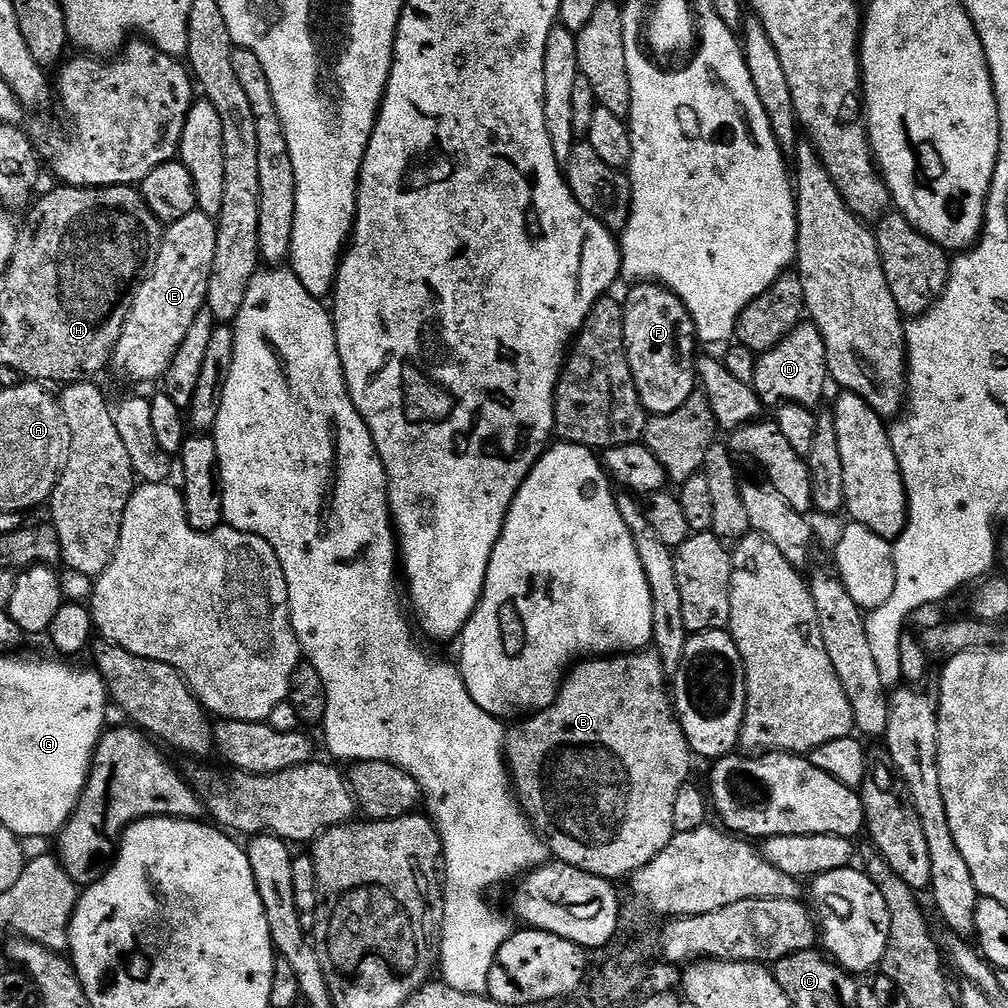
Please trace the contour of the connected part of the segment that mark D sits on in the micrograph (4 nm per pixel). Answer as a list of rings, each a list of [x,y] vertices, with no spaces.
[[[802,322],[794,331],[786,334],[778,346],[759,353],[752,387],[769,409],[775,410],[782,404],[801,404],[804,408],[815,409],[828,384],[830,377],[826,362],[826,342],[822,342],[822,334],[814,325]]]

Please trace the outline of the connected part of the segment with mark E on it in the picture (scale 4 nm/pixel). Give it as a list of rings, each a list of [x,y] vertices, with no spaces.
[[[199,210],[186,214],[186,218],[178,218],[178,222],[163,229],[156,260],[146,279],[140,283],[132,309],[122,326],[122,338],[118,338],[116,349],[112,351],[111,367],[116,368],[118,375],[136,384],[148,384],[151,380],[159,381],[168,371],[174,354],[178,354],[178,346],[182,346],[182,338],[186,338],[186,330],[190,330],[190,322],[194,322],[200,309],[205,307],[210,270],[214,266],[214,246],[218,246],[215,219]]]

